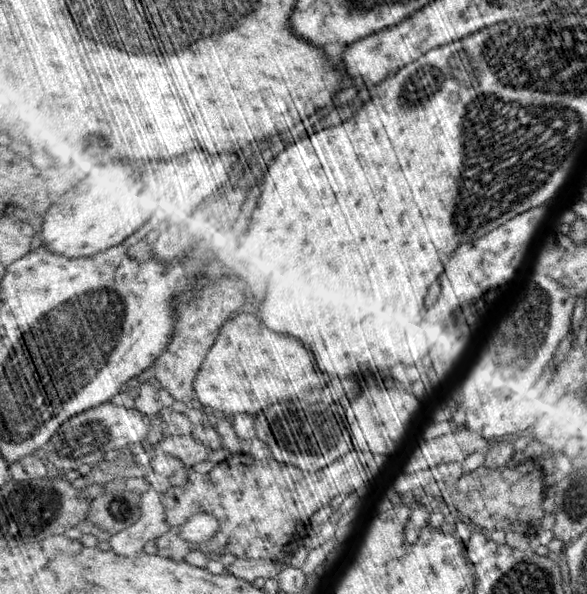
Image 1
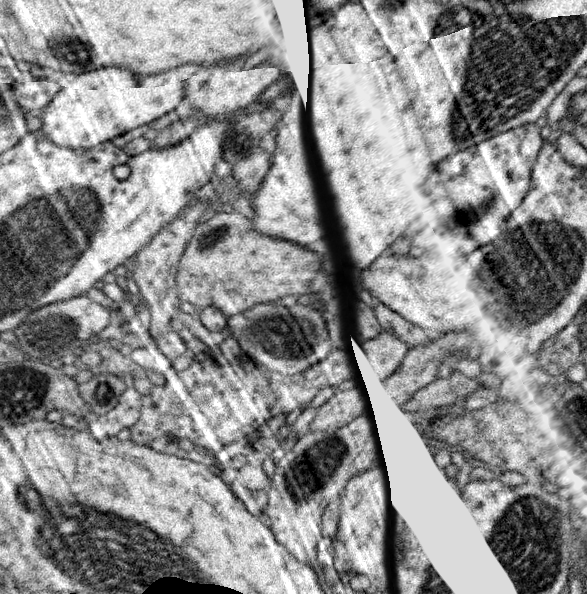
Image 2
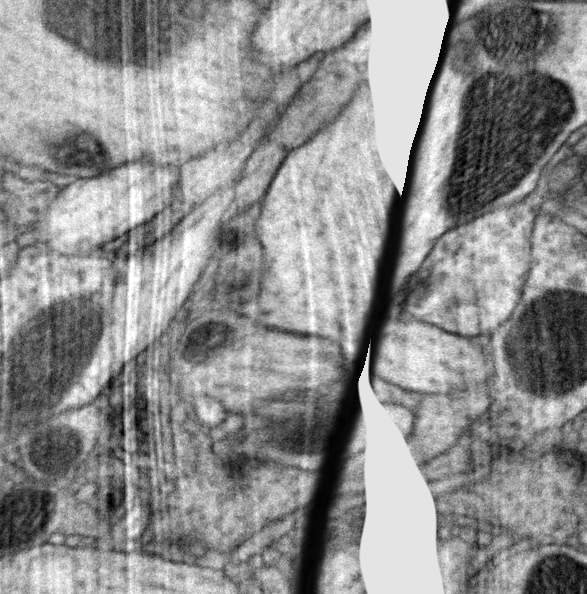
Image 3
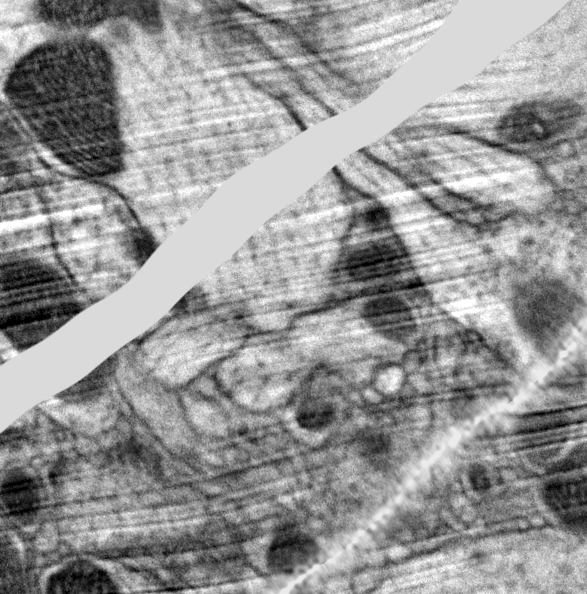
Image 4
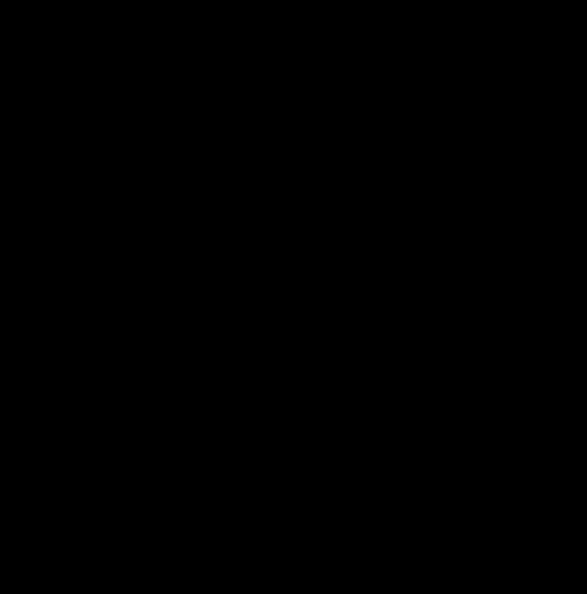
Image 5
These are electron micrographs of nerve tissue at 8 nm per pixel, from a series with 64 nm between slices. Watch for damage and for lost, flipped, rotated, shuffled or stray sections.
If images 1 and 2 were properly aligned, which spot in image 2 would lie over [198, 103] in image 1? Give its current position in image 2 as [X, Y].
[196, 26]

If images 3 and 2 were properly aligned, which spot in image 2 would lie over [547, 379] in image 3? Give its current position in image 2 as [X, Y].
[511, 307]

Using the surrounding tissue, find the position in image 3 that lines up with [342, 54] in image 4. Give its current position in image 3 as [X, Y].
[223, 106]

